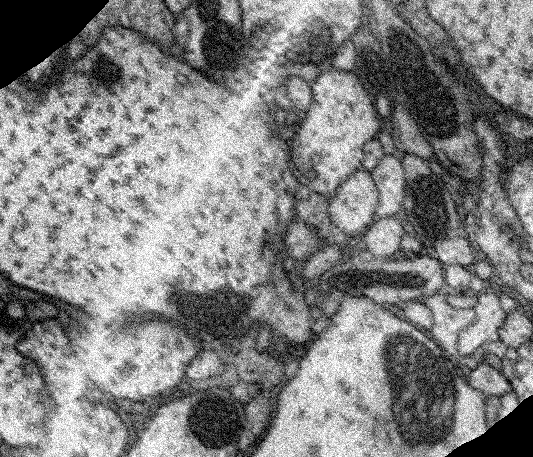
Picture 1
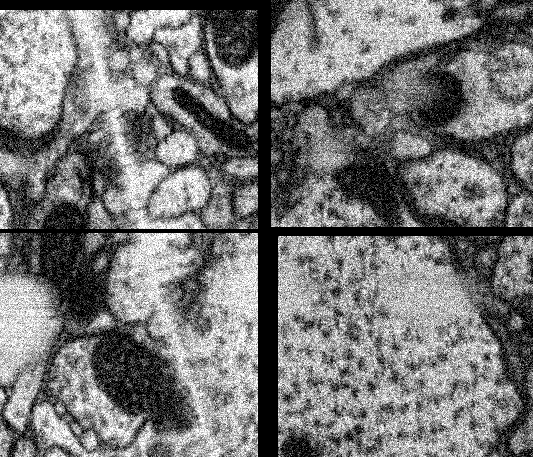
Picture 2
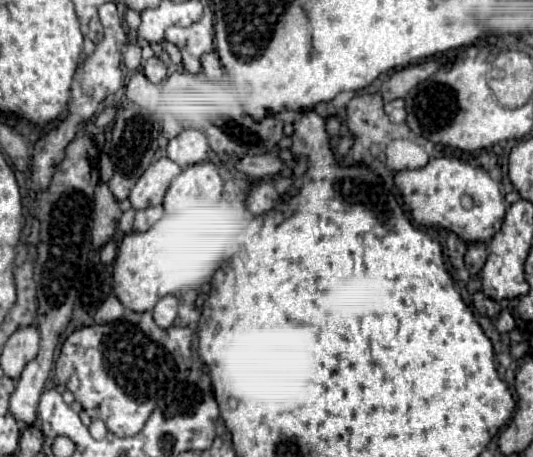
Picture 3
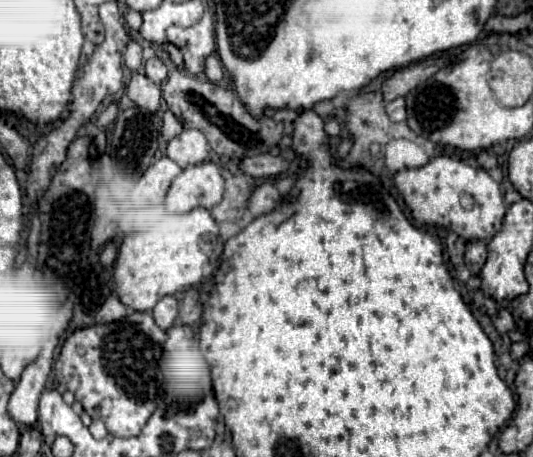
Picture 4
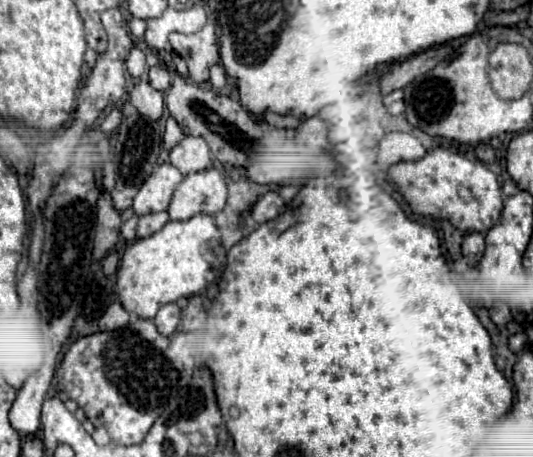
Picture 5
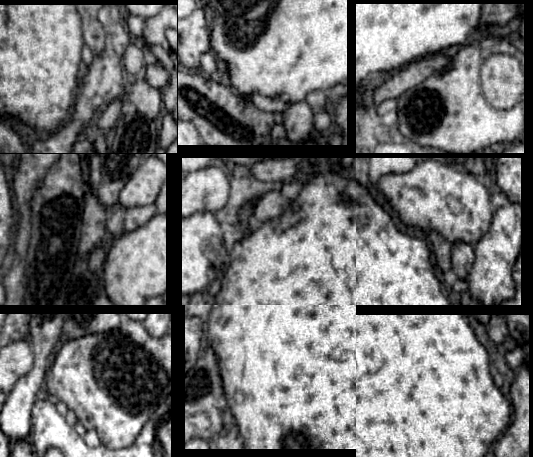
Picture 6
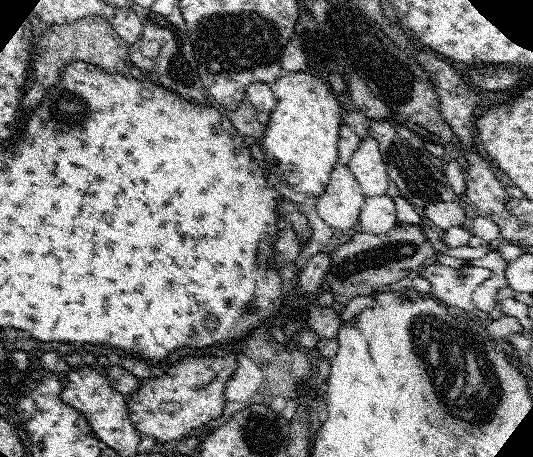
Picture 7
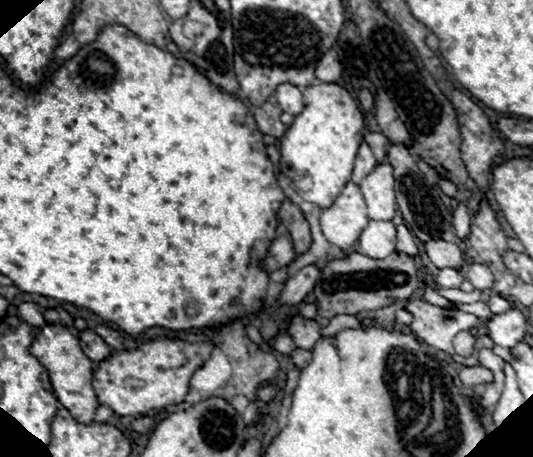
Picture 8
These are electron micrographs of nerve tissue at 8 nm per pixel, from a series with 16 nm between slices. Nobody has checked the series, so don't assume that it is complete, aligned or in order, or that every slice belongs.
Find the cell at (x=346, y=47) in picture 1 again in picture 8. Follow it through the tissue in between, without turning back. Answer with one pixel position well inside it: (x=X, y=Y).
(x=329, y=68)

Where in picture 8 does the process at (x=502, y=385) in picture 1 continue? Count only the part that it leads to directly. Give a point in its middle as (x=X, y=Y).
(x=475, y=375)

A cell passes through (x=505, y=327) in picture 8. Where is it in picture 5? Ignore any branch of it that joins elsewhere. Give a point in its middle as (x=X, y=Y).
(x=150, y=2)

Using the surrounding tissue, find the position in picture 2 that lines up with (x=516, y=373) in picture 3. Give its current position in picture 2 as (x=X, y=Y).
(x=526, y=373)

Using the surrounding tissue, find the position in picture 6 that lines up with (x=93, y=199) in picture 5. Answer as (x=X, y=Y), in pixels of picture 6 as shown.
(x=79, y=193)

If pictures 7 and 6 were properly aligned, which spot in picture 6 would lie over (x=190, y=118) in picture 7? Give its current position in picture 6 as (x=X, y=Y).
(x=231, y=347)

